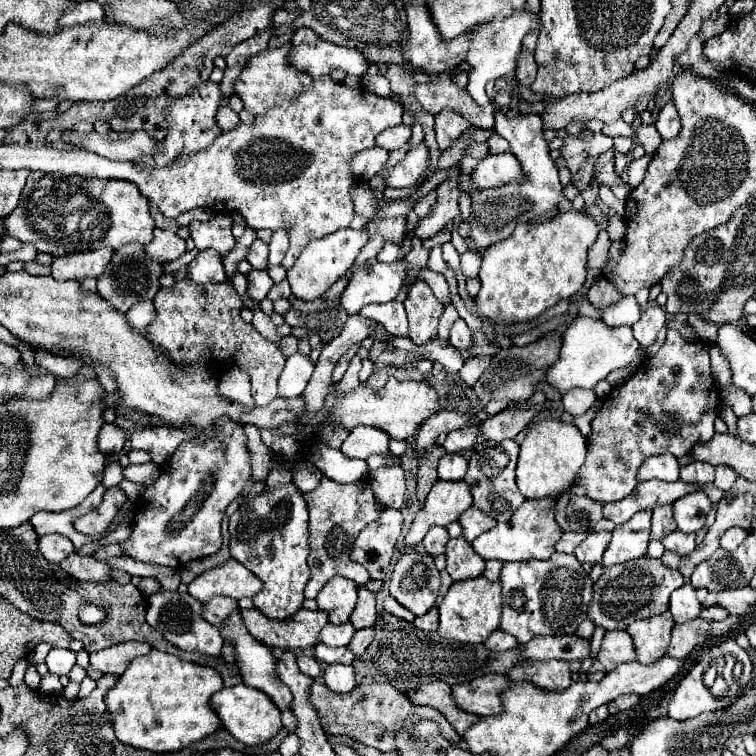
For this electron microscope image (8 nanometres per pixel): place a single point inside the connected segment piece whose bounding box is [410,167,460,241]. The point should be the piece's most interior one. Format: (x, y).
(446, 209)

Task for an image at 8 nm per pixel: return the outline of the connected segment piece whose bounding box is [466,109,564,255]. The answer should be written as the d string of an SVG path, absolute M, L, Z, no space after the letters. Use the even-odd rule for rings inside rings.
M498 109L494 131L510 143L510 153L520 161L524 177L520 181L496 189L484 189L472 193L472 213L466 219L466 223L470 225L468 233L468 239L472 243L470 249L476 251L478 255L482 255L490 245L508 239L520 221L552 215L552 211L556 211L560 201L564 199L562 185L558 179L558 167L548 155L548 143L542 137L542 123L538 115L518 115L514 119L508 119Z

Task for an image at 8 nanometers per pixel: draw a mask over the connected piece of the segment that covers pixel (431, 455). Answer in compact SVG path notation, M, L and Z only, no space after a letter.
M432 445L432 447L422 455L422 459L420 459L420 463L418 463L418 499L420 499L420 503L424 503L426 495L428 495L430 489L432 489L432 485L438 481L438 471L436 471L436 467L438 467L438 461L440 461L440 457L442 457L444 453L446 453L446 451L444 451L442 445Z

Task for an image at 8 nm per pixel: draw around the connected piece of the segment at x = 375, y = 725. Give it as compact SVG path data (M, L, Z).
M322 683L312 685L312 705L316 707L322 727L330 735L344 735L374 747L378 751L396 751L396 731L408 727L410 723L420 723L422 719L430 719L438 723L442 737L450 745L458 745L460 735L450 727L450 723L436 711L434 707L418 707L412 705L404 693L396 691L390 683L372 683L372 685L358 685L350 693L334 693Z

